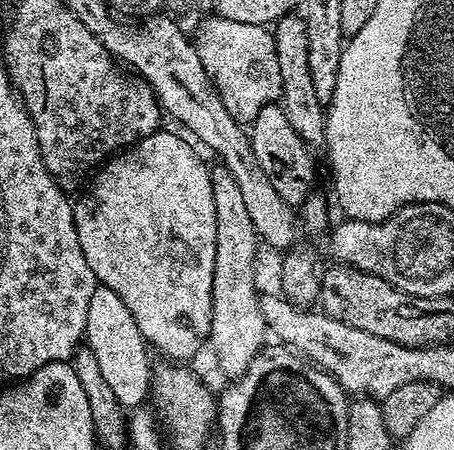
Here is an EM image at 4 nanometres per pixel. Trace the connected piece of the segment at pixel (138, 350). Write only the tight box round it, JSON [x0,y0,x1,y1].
[85,286,153,410]

